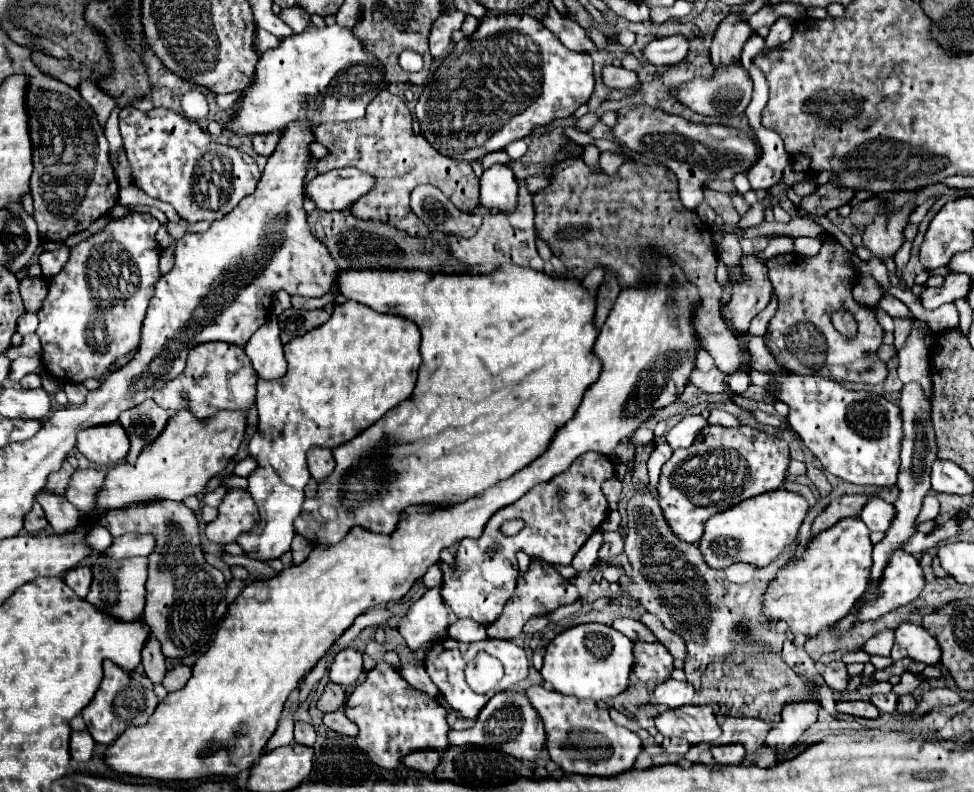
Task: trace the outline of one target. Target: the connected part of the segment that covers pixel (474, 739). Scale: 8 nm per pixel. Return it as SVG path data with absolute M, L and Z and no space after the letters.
M505 690L505 692L495 694L485 704L485 708L479 714L479 718L475 720L473 728L463 730L463 732L449 730L447 740L449 740L449 746L479 744L479 746L497 748L499 752L511 754L519 760L535 760L539 756L539 752L543 750L543 746L545 746L545 728L543 728L543 722L541 722L537 710L533 708L533 704L529 702L525 692Z

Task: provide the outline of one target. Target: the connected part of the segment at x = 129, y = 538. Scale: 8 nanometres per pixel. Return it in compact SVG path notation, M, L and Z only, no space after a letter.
M123 534L115 538L113 546L105 552L111 558L131 558L131 556L149 556L155 548L153 534Z

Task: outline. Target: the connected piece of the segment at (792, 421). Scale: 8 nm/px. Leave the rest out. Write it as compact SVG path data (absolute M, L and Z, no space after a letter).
M771 376L779 386L781 392L775 394L777 400L783 400L789 404L789 426L801 436L803 444L817 456L817 460L823 464L823 468L837 478L843 478L851 484L861 486L893 487L897 482L900 468L901 451L901 412L895 404L891 404L887 398L869 392L869 390L849 390L839 382L819 378L819 376Z

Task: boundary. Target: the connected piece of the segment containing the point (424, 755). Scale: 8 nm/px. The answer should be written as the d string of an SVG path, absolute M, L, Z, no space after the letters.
M423 748L423 750L415 750L407 756L403 756L403 764L413 768L413 770L421 770L421 772L433 772L439 764L441 754L433 748Z

